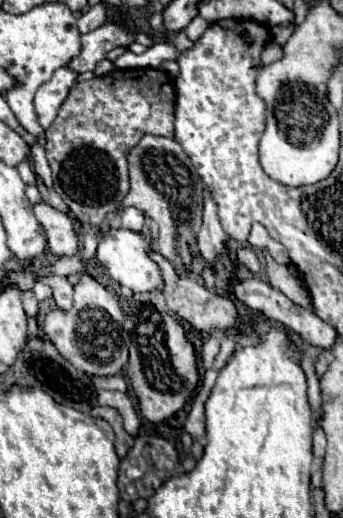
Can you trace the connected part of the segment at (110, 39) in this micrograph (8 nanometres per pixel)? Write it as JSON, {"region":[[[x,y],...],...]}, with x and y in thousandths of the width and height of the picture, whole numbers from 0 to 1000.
{"region":[[[300,46],[283,58],[236,69],[236,100],[195,124],[195,131],[213,139],[277,135],[277,124],[300,116],[318,97],[341,89],[376,89],[382,81],[388,66],[370,62],[370,54],[359,54],[353,46]]]}

